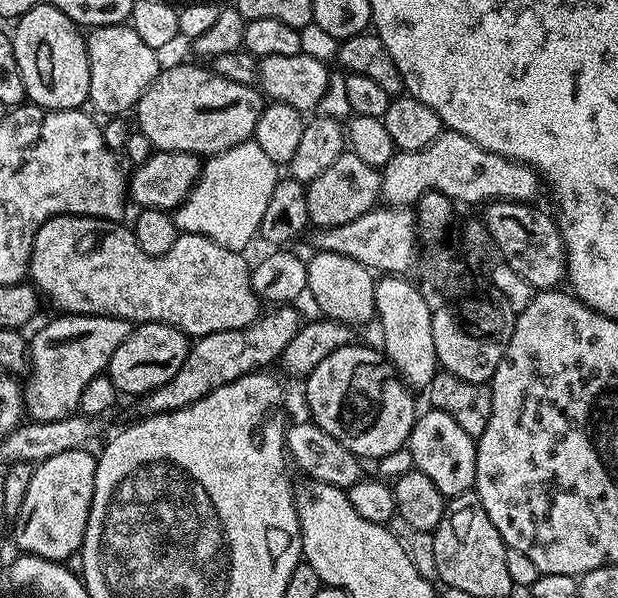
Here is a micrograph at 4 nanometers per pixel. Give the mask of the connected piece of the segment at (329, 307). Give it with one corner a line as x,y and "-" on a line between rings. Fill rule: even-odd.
315,251
307,264
307,291
313,302
319,306
320,316
358,325
376,318
375,285
376,276
370,267
353,261
353,257
341,257
341,253

